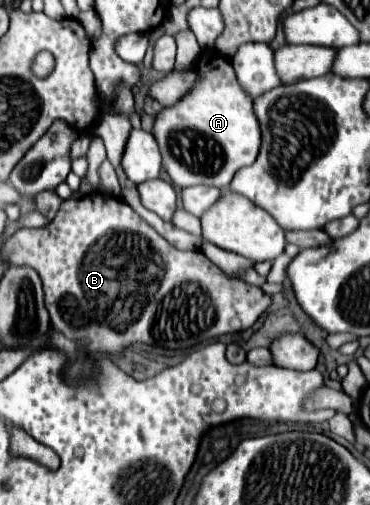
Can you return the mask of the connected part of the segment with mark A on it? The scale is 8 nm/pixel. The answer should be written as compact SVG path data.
M209 52L209 56L201 54L195 70L201 72L205 80L201 80L201 84L197 84L197 88L193 88L193 92L189 92L189 96L181 100L181 104L163 108L159 112L153 126L153 136L161 148L163 168L169 172L171 180L177 186L187 188L195 184L205 184L205 186L217 186L221 190L227 190L235 172L257 160L257 154L261 148L259 120L253 110L253 100L245 96L245 92L241 92L237 84L231 60L221 60L221 56L217 56L215 52Z

